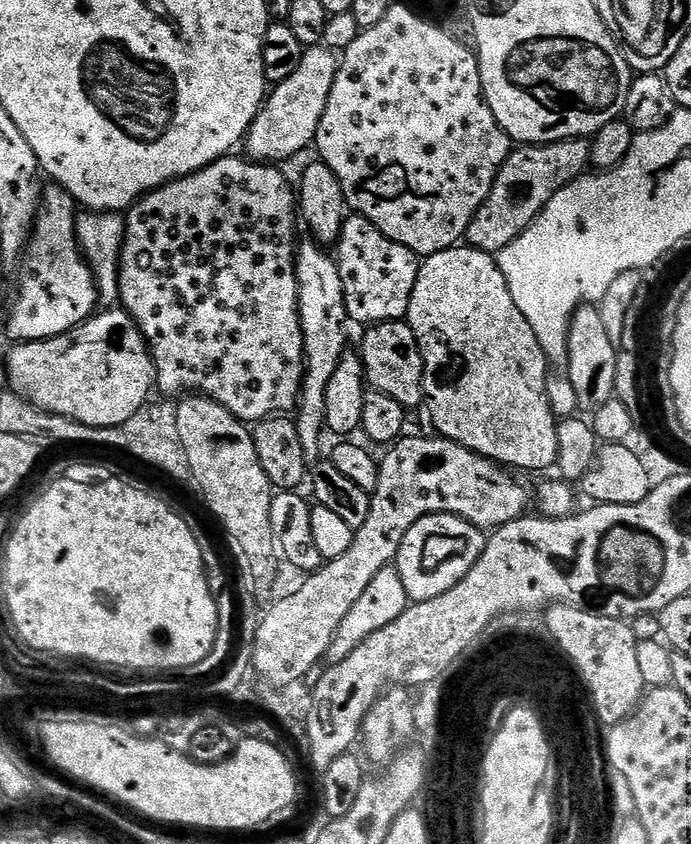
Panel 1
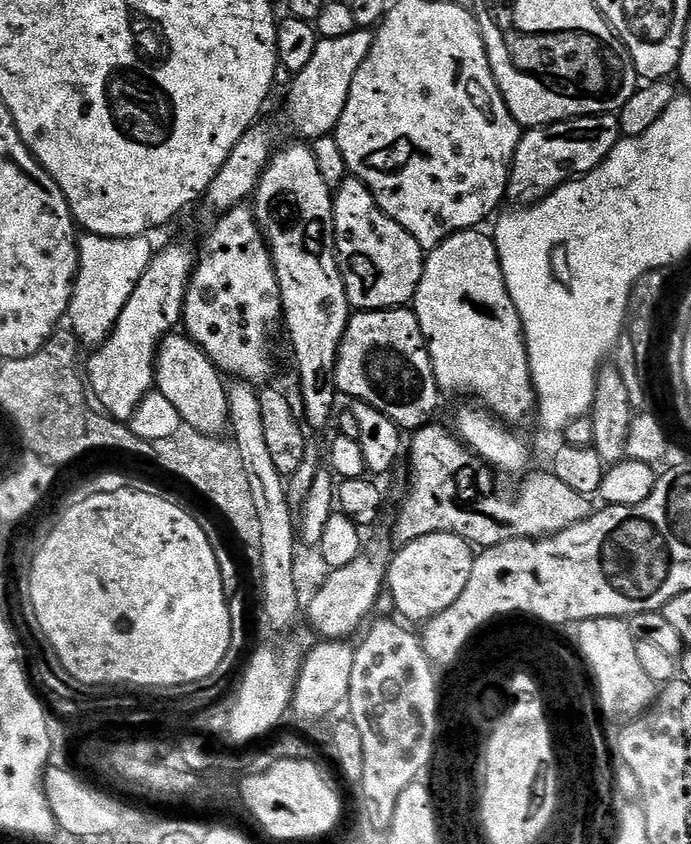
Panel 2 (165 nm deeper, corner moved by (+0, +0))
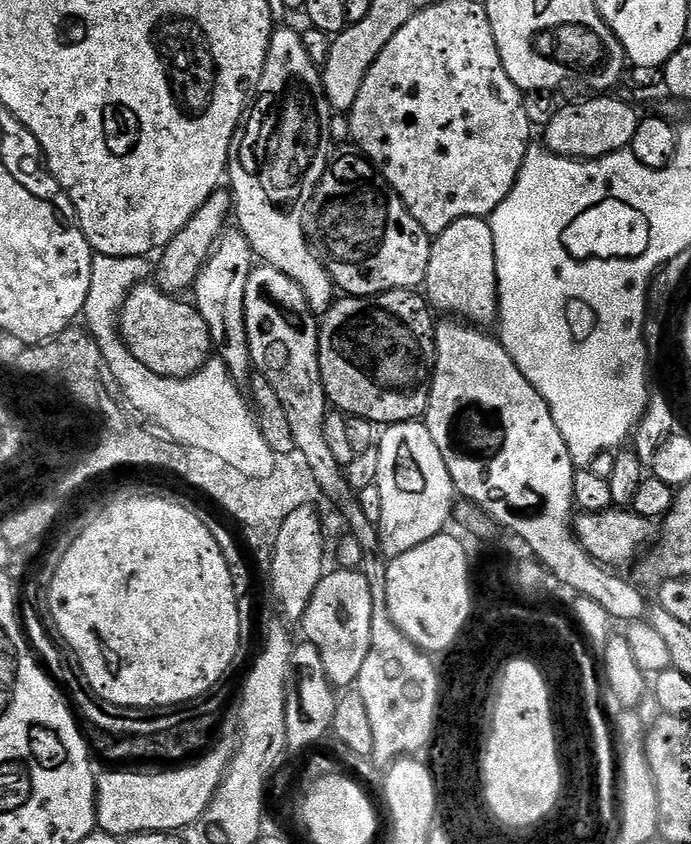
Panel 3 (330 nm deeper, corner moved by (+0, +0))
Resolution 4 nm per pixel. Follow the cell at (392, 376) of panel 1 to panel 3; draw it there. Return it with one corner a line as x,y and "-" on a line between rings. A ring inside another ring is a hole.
411,288
390,290
377,296
345,295
340,299
323,313
318,324
320,373
329,405
348,416
366,418
373,426
420,420
428,408
432,371
436,365
434,312
427,299

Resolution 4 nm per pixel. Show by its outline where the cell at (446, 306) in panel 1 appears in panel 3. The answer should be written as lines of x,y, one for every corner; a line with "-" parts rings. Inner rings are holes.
485,217
458,218
435,237
430,250
430,266
426,270
423,287
428,288
426,299
437,313
475,322
480,326
497,319
500,311
500,291
494,254
494,234

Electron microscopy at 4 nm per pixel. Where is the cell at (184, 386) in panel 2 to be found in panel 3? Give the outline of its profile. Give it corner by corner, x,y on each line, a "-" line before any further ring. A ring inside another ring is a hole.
155,282
134,285
121,308
119,333
139,363
158,375
186,379
213,355
210,330
195,303
163,292

